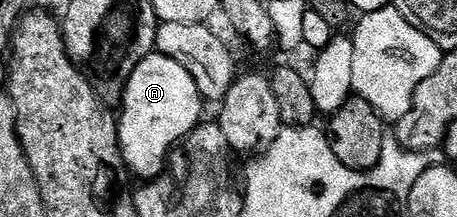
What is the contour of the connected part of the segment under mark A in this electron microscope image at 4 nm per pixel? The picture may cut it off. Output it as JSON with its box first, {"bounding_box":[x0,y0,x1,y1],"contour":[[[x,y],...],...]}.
{"bounding_box":[118,55,205,177],"contour":[[[147,55],[134,69],[124,88],[124,102],[118,111],[120,148],[131,174],[160,177],[165,174],[164,162],[176,142],[187,140],[190,132],[200,126],[205,100],[200,97],[194,77],[170,57]]]}

